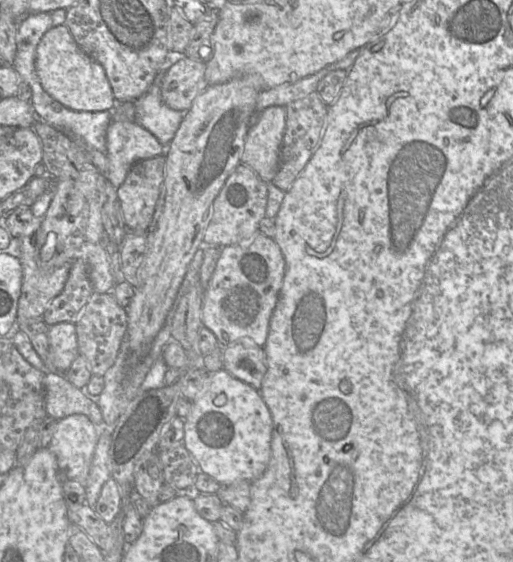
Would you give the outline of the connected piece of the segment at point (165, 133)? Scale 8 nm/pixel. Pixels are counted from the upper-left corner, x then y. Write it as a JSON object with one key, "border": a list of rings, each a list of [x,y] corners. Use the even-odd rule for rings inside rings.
{"border":[[[160,67],[159,73],[153,85],[147,92],[145,92],[142,96],[134,101],[134,107],[136,122],[138,122],[142,127],[148,130],[166,150],[166,148],[169,146],[172,139],[174,138],[183,120],[185,112],[173,110],[163,102],[161,94],[161,81],[164,73],[165,72],[162,72]]]}

